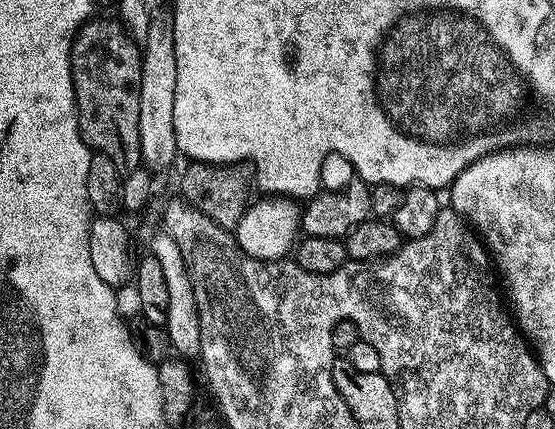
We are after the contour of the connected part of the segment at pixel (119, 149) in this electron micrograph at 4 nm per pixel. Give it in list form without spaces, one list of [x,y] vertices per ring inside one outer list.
[[[90,17],[73,36],[69,53],[77,123],[90,151],[105,154],[126,176],[142,165],[139,144],[141,46],[116,17]]]

